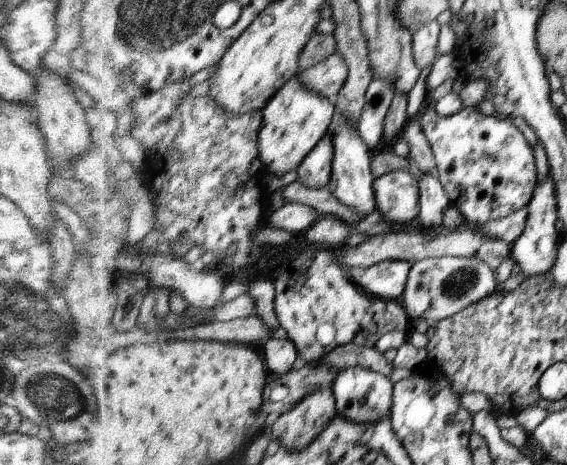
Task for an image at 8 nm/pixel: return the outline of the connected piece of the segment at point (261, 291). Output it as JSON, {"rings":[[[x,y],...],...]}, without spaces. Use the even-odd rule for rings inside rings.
{"rings":[[[253,279],[249,293],[255,298],[258,315],[266,325],[277,332],[282,328],[276,310],[276,283],[273,281],[265,282],[265,279]]]}

